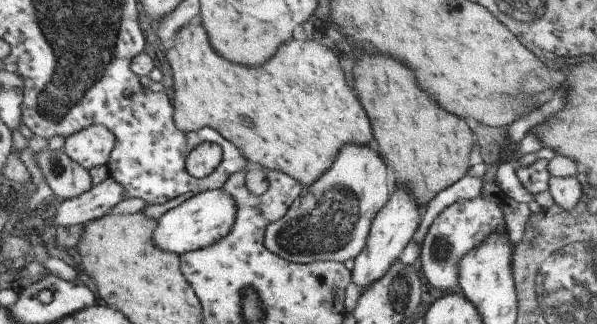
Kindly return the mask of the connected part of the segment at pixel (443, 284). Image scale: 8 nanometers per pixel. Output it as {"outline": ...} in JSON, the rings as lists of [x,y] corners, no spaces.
{"outline":[[[480,196],[448,206],[429,229],[421,255],[422,268],[431,285],[443,291],[452,291],[460,283],[458,265],[462,258],[470,255],[474,248],[481,247],[494,232],[508,232],[508,219],[500,203]]]}

